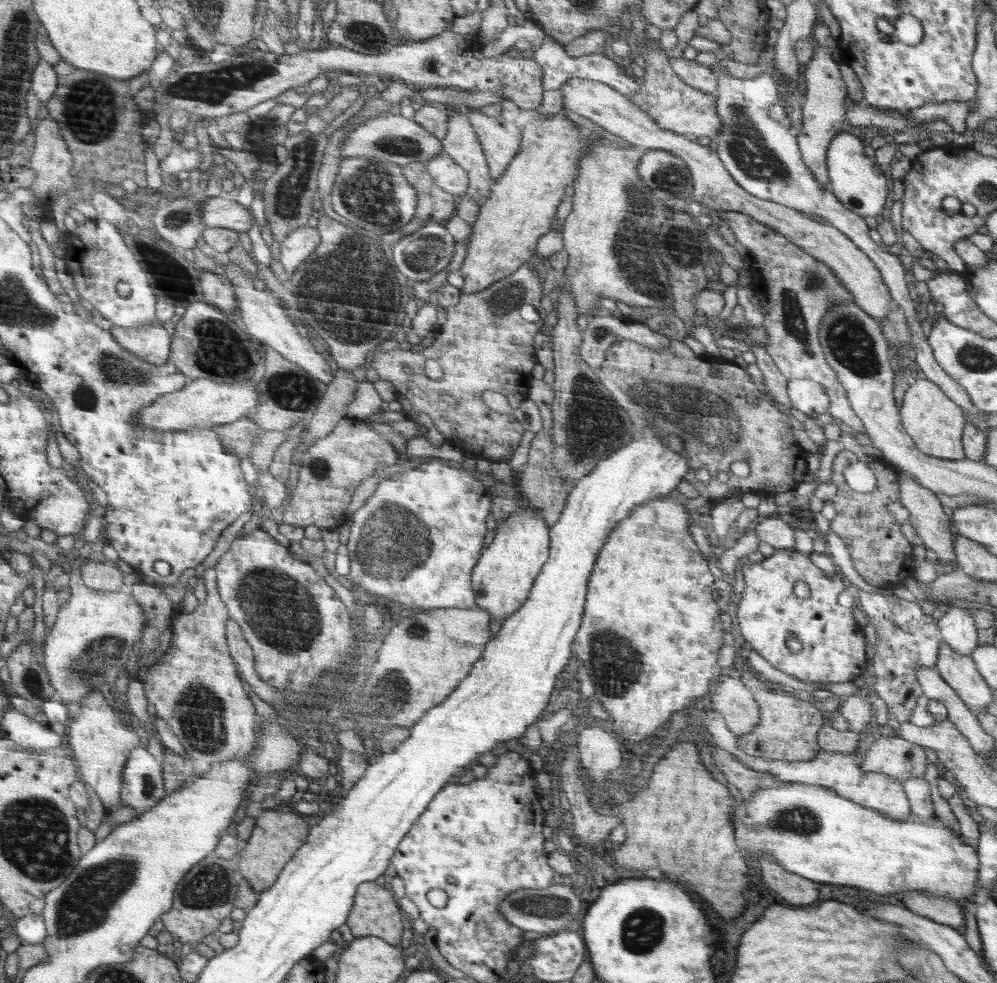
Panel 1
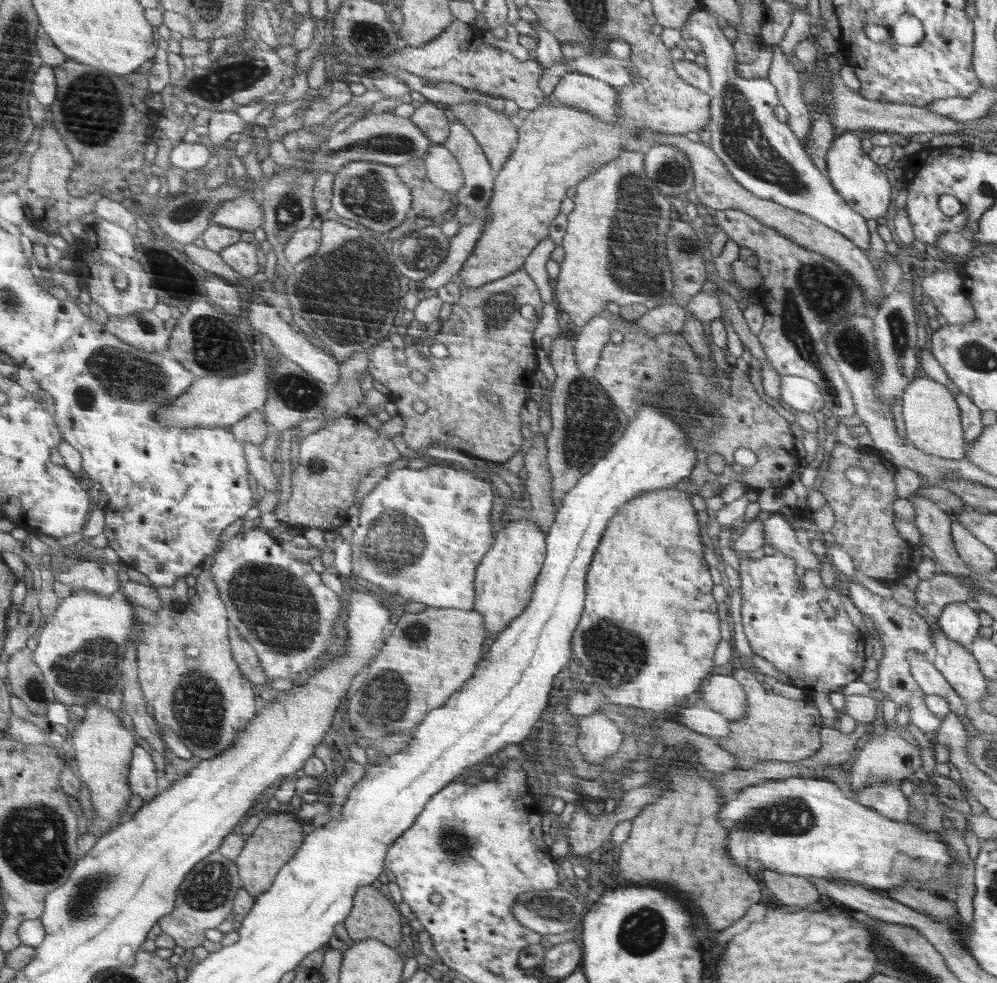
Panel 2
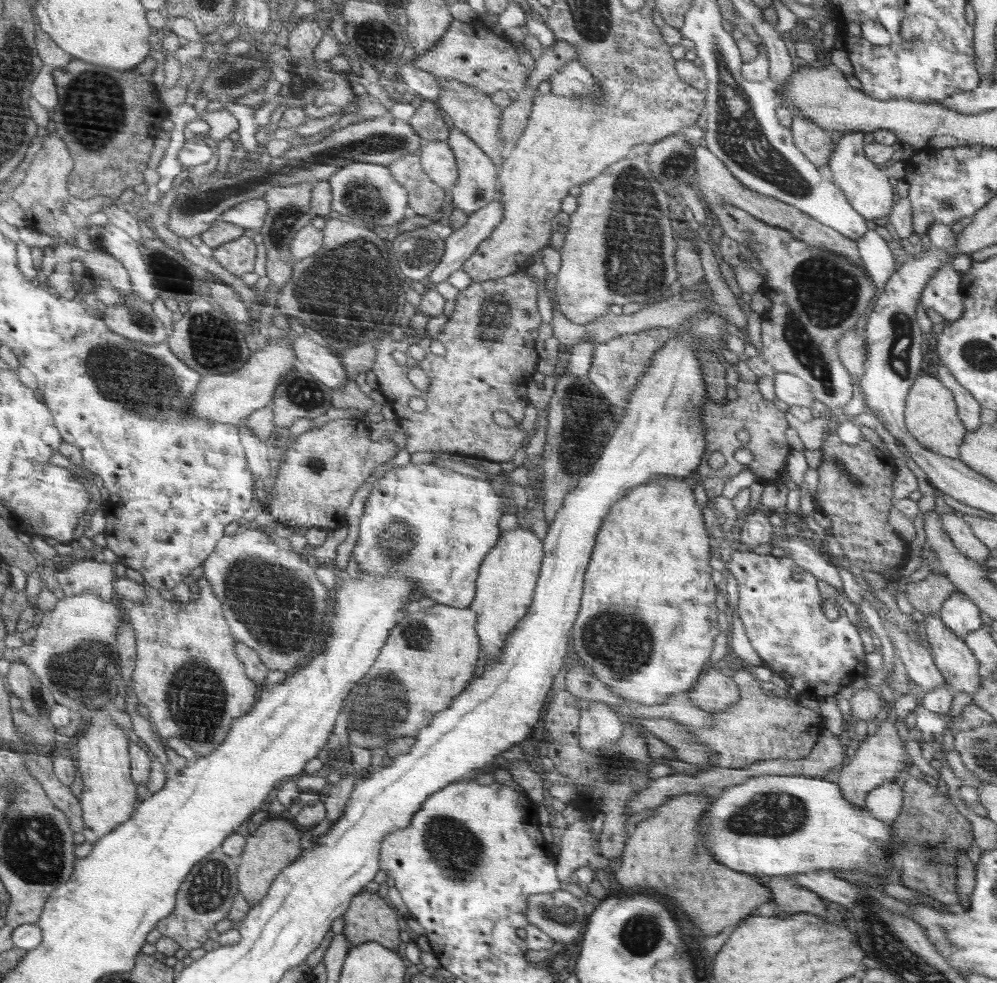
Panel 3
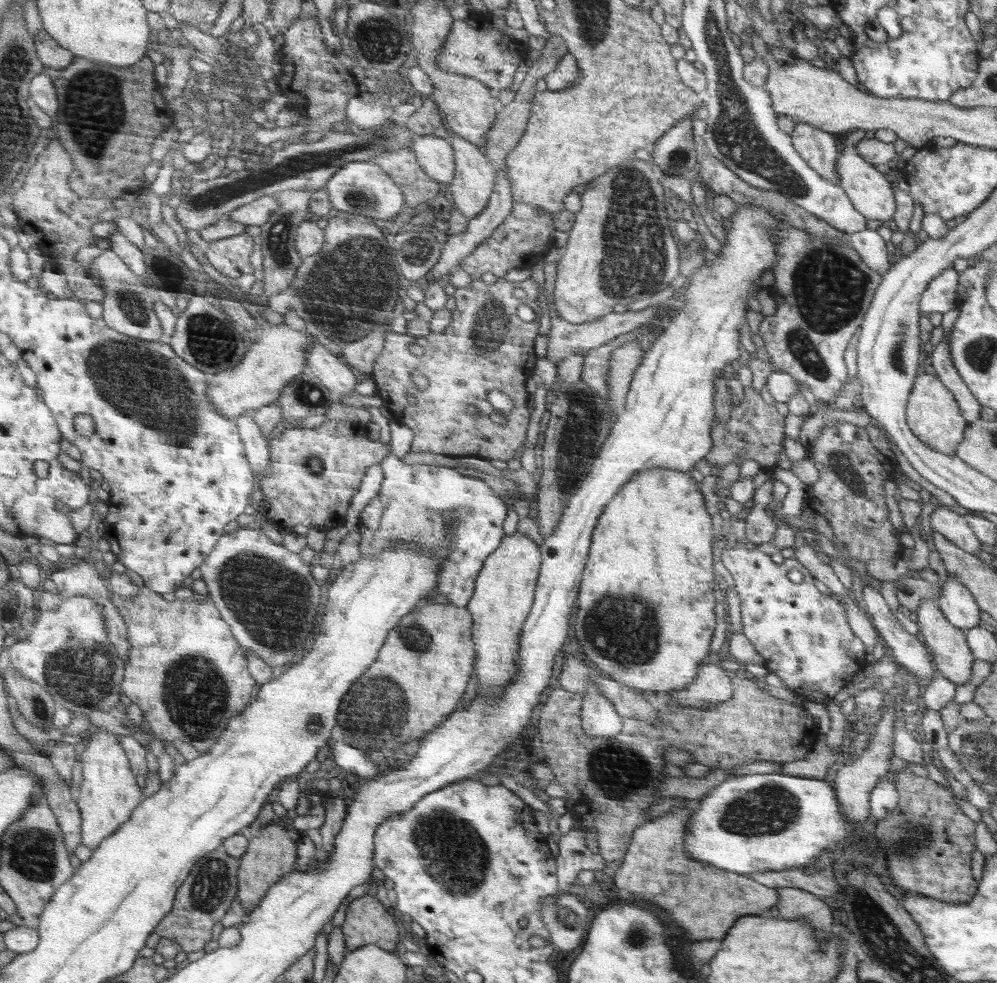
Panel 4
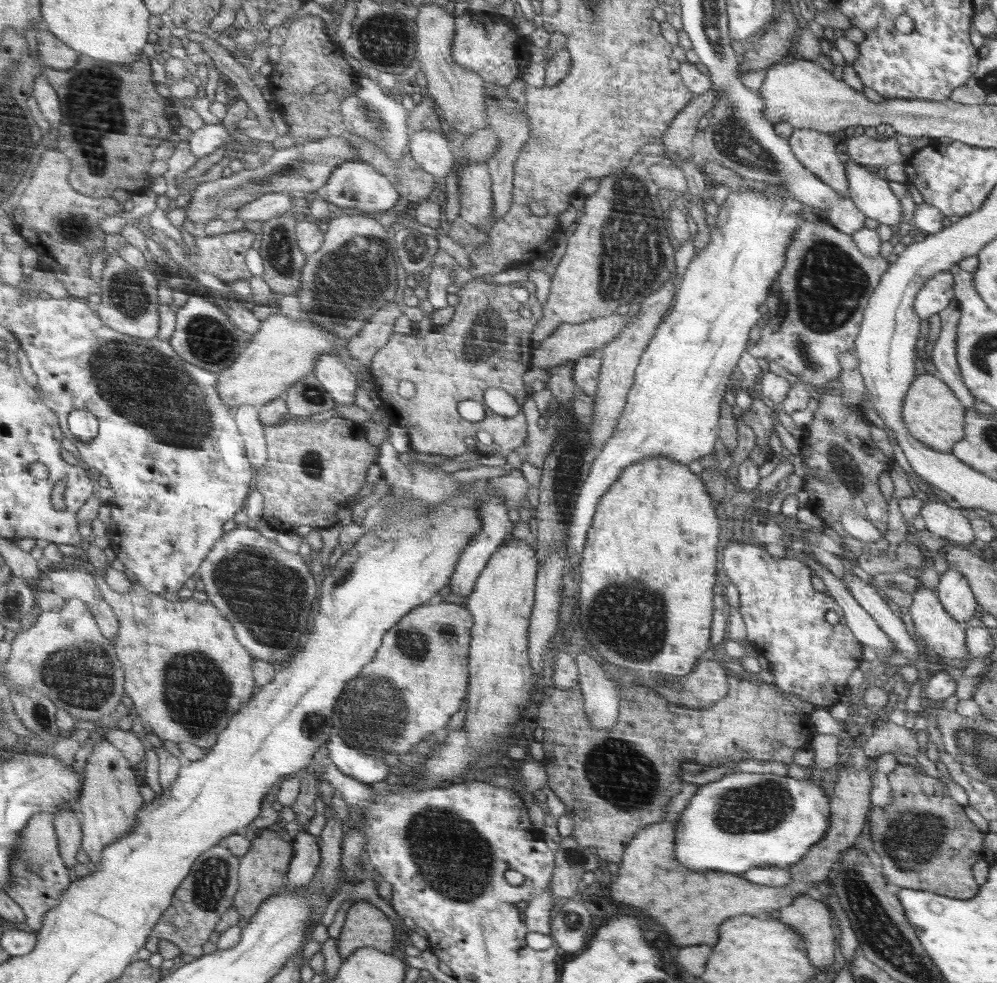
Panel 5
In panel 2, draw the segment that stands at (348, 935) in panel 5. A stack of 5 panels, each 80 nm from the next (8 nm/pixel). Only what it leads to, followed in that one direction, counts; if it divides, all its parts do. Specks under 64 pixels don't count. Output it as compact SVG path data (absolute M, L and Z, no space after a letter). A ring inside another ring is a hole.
M371 884L358 890L345 927L354 941L378 939L390 947L403 941L400 914L396 912L394 902L386 898L385 889L377 889Z

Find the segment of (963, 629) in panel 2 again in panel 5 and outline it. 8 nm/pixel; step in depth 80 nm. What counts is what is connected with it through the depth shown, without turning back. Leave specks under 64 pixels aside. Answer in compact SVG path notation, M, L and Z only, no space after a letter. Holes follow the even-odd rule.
M949 568L939 578L938 597L950 617L966 624L976 612L976 602L970 592L969 579L958 568Z

